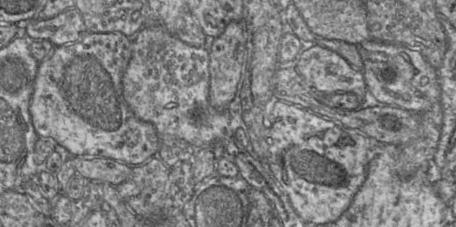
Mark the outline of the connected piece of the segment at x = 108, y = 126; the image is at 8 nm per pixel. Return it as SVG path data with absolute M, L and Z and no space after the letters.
M88 32L79 41L55 47L50 55L41 61L38 65L36 78L34 81L34 90L29 106L34 129L39 137L52 138L58 145L65 148L71 157L103 157L118 160L131 167L140 166L153 157L157 157L160 147L160 135L155 127L149 123L140 120L131 111L122 93L122 76L132 55L132 38L122 33L90 33Z

